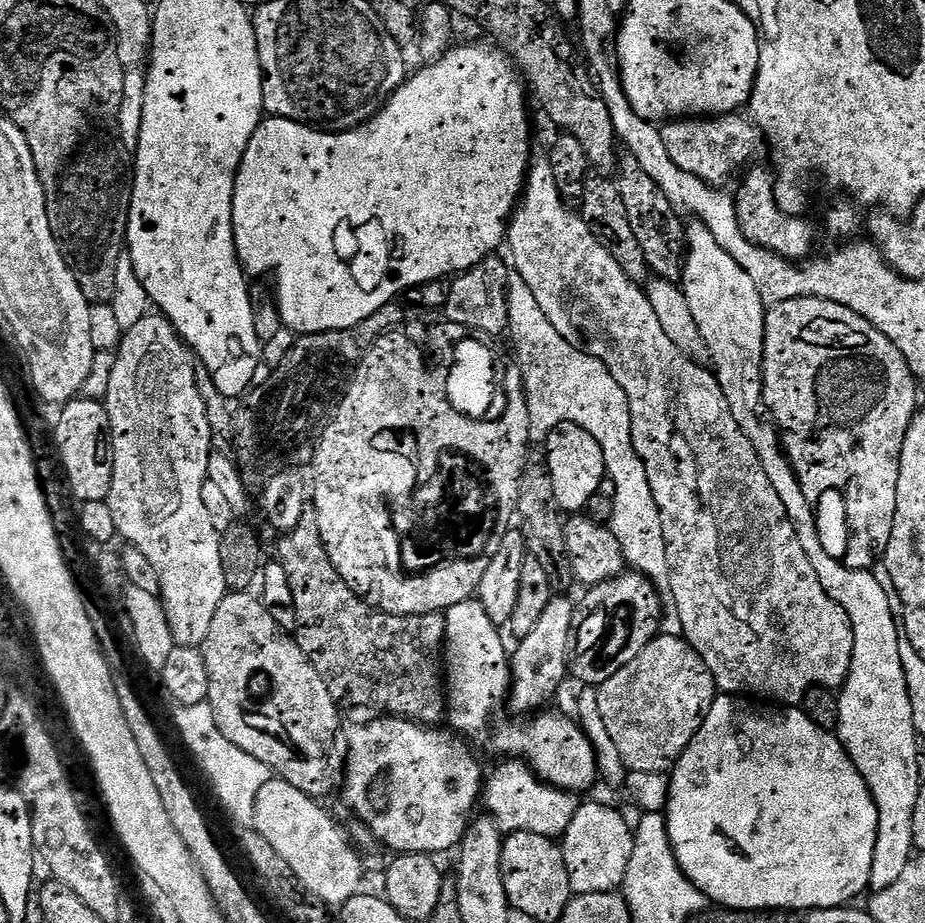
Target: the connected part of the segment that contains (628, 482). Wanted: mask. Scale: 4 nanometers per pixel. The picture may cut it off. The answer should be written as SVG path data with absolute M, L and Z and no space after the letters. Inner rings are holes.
M515 274L509 275L508 278L508 326L507 331L512 332L512 340L516 343L516 352L520 355L520 372L524 375L522 385L524 388L525 400L529 406L529 434L532 438L543 437L545 434L552 432L560 424L573 424L574 426L582 426L582 430L586 430L586 434L590 434L594 438L594 442L598 442L598 446L602 446L602 458L606 458L606 476L616 489L610 492L612 501L614 502L614 514L612 515L611 529L614 538L618 538L618 546L622 546L624 551L624 562L629 569L638 571L643 576L648 577L657 588L664 590L668 588L670 582L670 562L666 562L666 538L662 534L662 518L658 510L658 502L654 502L654 490L650 490L650 478L646 478L646 466L642 462L642 458L638 458L638 450L634 450L634 438L630 434L630 402L626 402L626 390L622 390L622 386L618 386L618 382L614 382L614 374L610 374L610 370L606 370L606 366L602 362L598 362L598 358L594 358L589 352L582 348L575 348L570 342L566 342L566 338L562 338L562 334L558 334L558 330L554 330L554 326L550 326L550 322L546 318L546 314L542 314L542 306L538 306L538 301L534 299L534 294L530 290L530 286L526 286L526 282L522 282L522 278Z

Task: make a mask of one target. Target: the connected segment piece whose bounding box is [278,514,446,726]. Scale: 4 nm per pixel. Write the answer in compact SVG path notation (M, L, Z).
M305 514L292 532L279 537L278 562L286 570L290 590L294 593L296 627L294 639L302 654L318 670L330 694L337 702L357 704L360 708L377 708L377 713L414 720L425 726L436 726L446 716L446 657L444 654L445 613L425 616L395 616L378 612L363 600L334 570L330 554L322 542L315 515Z

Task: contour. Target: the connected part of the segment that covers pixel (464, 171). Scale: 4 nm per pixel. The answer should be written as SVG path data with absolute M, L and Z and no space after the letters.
M460 44L448 49L441 56L431 62L425 63L424 68L420 68L416 73L409 75L404 83L400 85L398 91L390 97L381 108L378 115L372 120L367 120L364 124L360 124L356 128L350 129L348 132L325 132L308 127L306 124L299 124L293 120L281 120L279 118L261 119L258 130L250 138L250 142L246 146L246 154L240 163L240 169L236 172L236 189L234 190L234 202L232 203L232 225L234 226L234 246L236 247L236 257L240 259L240 265L244 268L245 273L249 277L255 276L276 276L276 296L274 295L274 303L276 309L280 312L280 323L283 327L294 332L295 334L307 334L309 332L334 332L337 330L347 330L361 324L366 318L370 318L370 314L374 314L382 306L393 303L397 299L396 296L407 293L418 284L425 284L431 280L442 280L445 278L455 277L457 274L470 270L474 266L478 266L478 262L485 260L487 256L493 255L497 251L496 247L505 243L508 234L508 221L511 220L513 211L517 204L520 203L524 186L528 178L528 169L530 167L530 155L528 156L528 147L532 144L532 124L528 121L528 100L530 104L530 96L526 91L525 81L522 79L515 63L503 51L495 50L492 52L493 45L488 44Z

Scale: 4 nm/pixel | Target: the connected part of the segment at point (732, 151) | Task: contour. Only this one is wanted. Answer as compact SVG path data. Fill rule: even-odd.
M744 114L674 120L660 128L660 137L674 166L713 186L723 185L727 176L734 175L766 148L764 133Z

